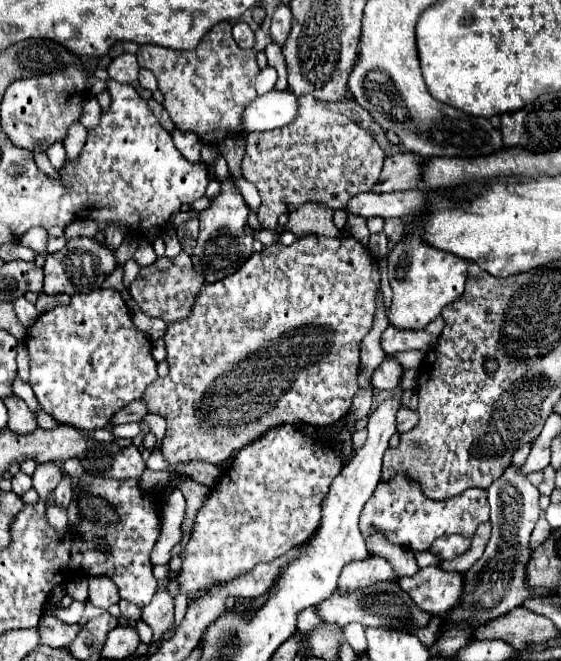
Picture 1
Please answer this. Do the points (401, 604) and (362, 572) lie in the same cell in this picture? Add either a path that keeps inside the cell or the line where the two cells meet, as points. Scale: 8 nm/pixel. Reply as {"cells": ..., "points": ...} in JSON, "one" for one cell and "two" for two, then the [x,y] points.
{"cells":"two","points":[[337,591],[339,593],[348,593],[380,582],[397,582]]}

